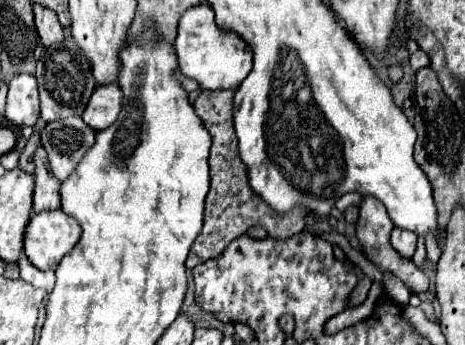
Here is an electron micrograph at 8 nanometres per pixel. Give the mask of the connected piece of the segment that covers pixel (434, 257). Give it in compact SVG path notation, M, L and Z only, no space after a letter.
M428 235L428 237L425 238L425 246L426 246L427 259L432 264L437 266L442 251L438 243L436 243L434 237L432 237L432 235Z

